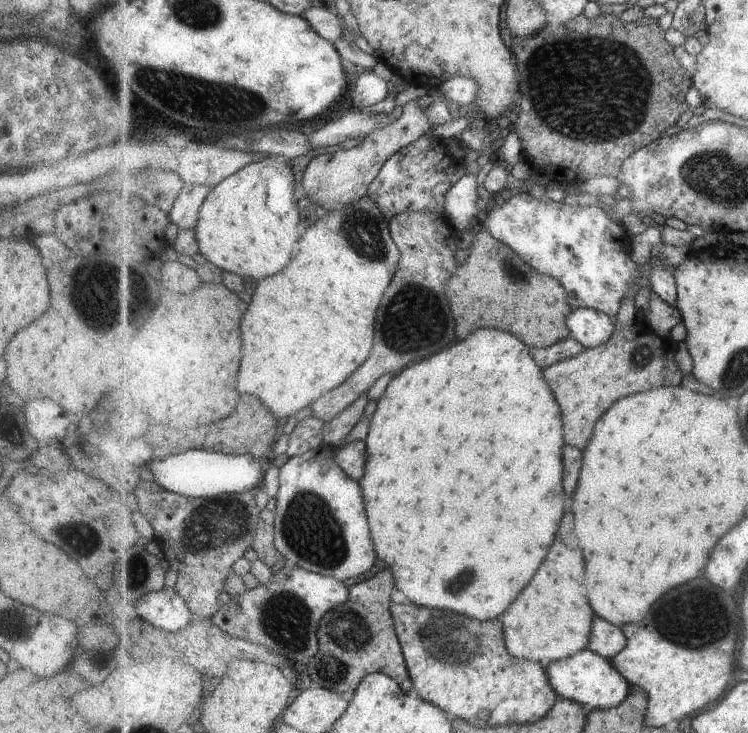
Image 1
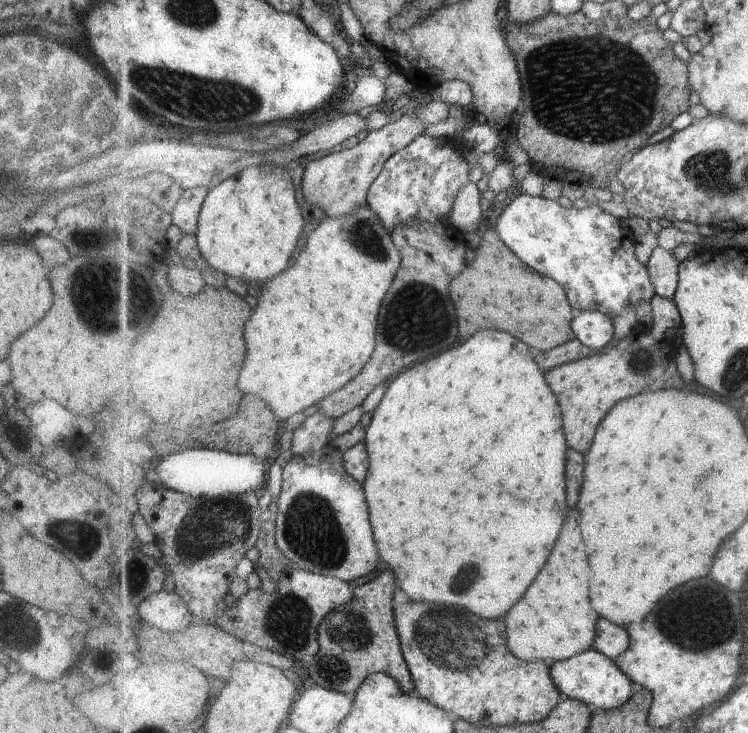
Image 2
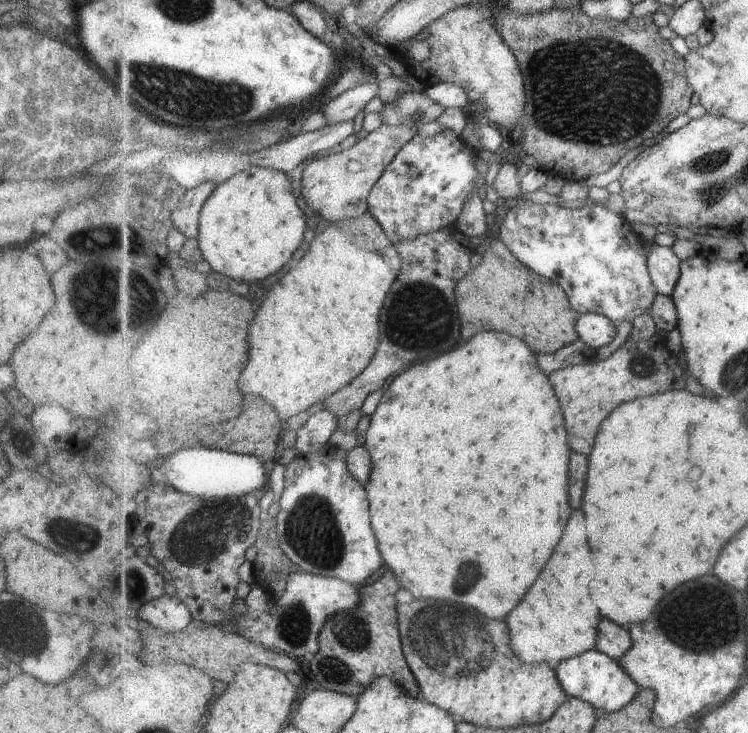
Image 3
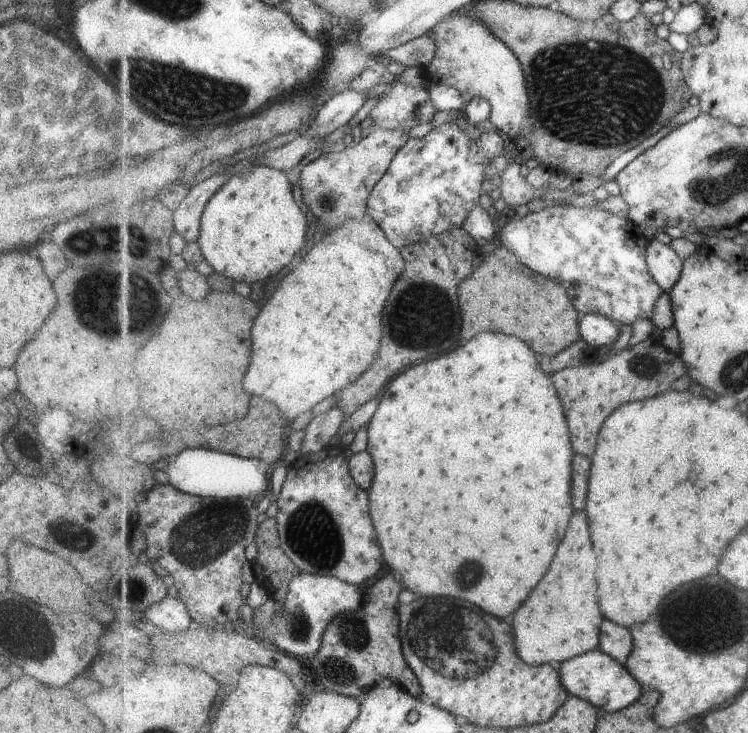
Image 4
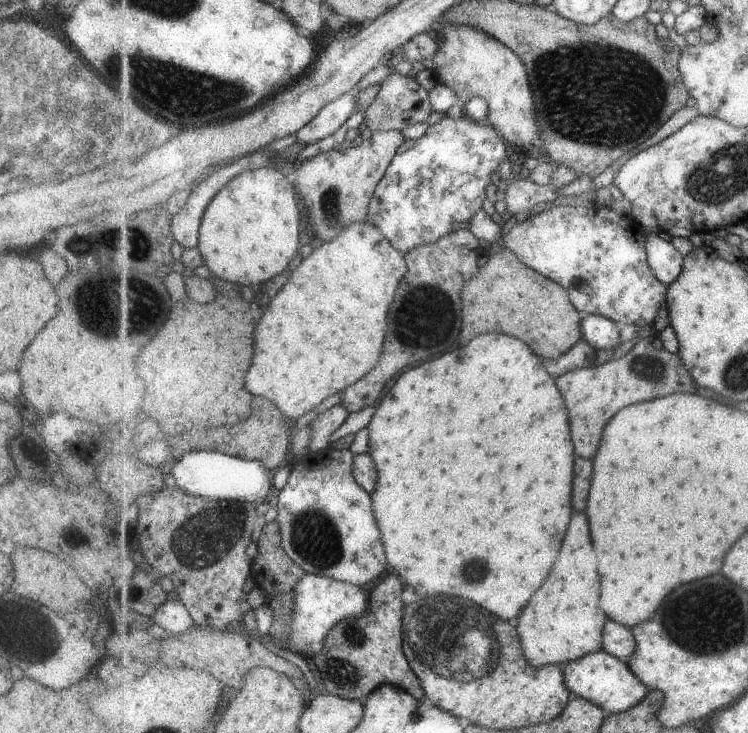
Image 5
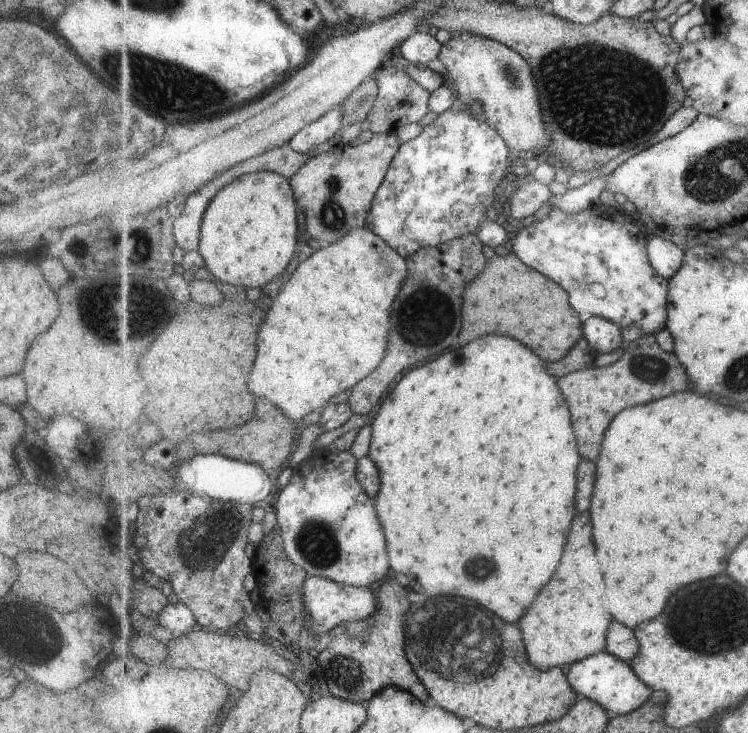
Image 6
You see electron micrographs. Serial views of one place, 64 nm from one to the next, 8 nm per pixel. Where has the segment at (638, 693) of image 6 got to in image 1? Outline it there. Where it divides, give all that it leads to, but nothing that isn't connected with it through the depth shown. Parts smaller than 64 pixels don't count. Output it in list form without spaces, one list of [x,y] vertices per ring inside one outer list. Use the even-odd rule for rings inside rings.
[[[589,648],[579,651],[566,659],[551,663],[547,668],[553,688],[559,698],[571,699],[588,706],[589,709],[610,709],[620,705],[631,694],[634,687],[623,676],[622,672],[612,663]]]

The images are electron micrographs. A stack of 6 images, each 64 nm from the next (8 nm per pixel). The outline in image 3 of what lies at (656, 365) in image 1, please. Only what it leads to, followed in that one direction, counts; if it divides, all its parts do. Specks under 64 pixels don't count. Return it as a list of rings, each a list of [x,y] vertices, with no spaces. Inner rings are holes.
[[[659,293],[650,314],[656,323],[656,331],[651,338],[638,342],[629,340],[604,360],[573,364],[550,374],[571,432],[571,448],[575,452],[587,456],[593,452],[601,422],[620,404],[673,389],[685,390],[687,380],[678,366],[678,353],[667,348],[667,334],[679,324],[673,296]]]

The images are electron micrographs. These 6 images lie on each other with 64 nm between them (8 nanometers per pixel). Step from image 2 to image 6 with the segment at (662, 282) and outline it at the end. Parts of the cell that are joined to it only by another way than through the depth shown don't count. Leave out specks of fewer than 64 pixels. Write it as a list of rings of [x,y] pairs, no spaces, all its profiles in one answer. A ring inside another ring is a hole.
[[[651,233],[648,238],[648,255],[653,268],[669,281],[681,270],[686,252],[672,240]]]

